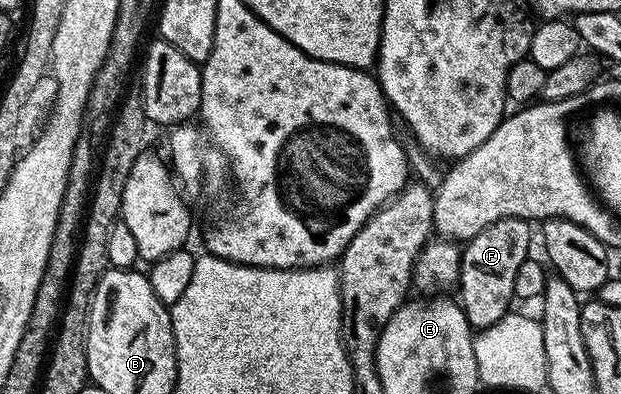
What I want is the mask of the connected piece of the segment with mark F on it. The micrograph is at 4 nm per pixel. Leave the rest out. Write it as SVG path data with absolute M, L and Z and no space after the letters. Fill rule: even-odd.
M506 218L488 225L476 233L476 237L465 240L461 248L462 264L456 292L471 328L496 325L496 321L500 321L511 310L510 303L515 302L516 273L531 254L530 227L527 220Z

